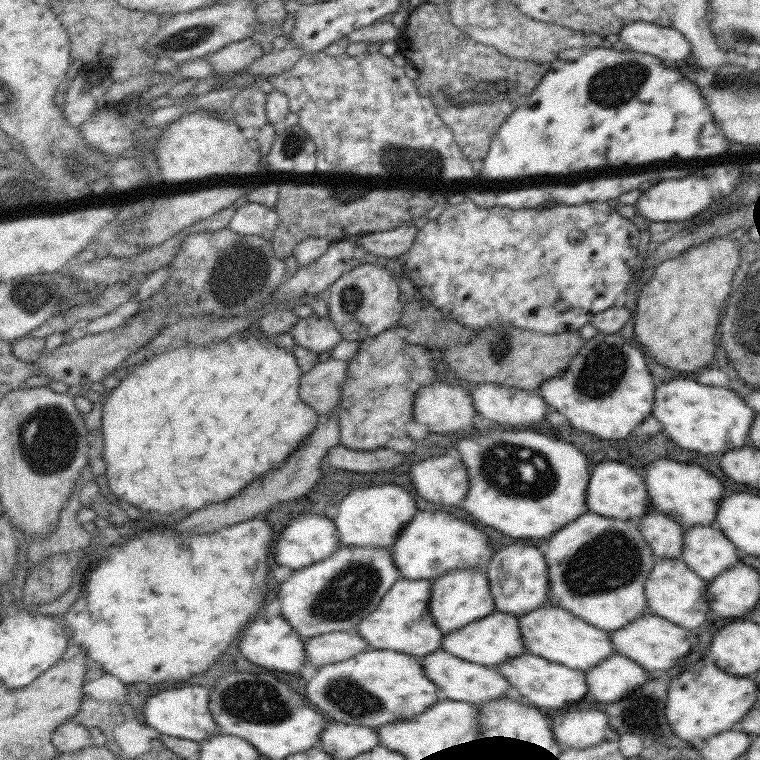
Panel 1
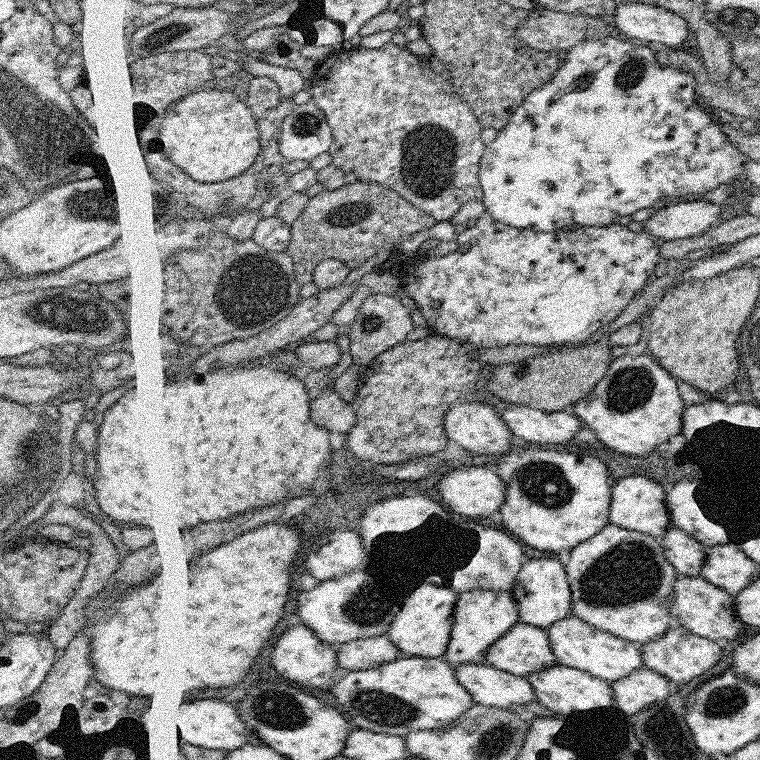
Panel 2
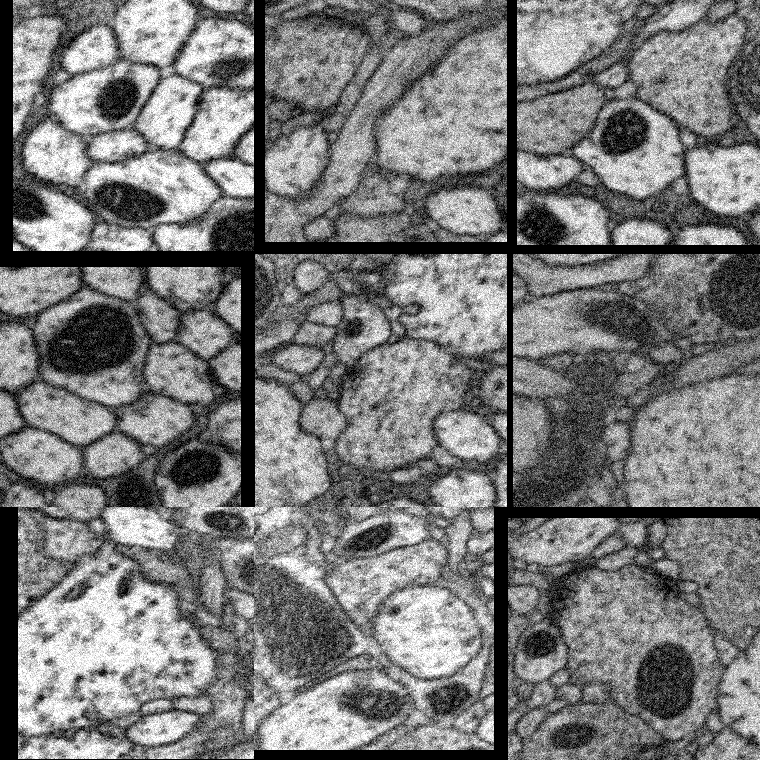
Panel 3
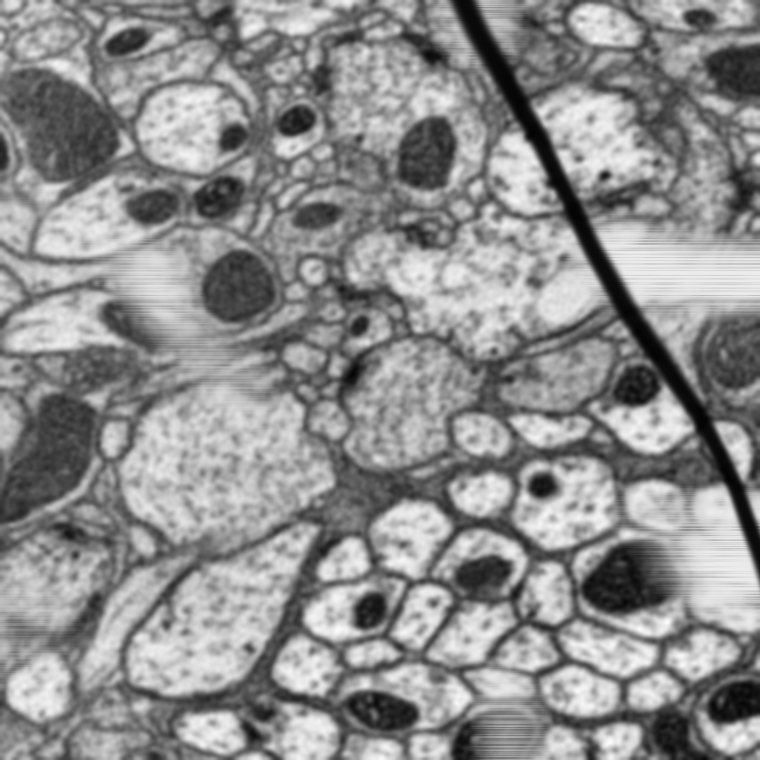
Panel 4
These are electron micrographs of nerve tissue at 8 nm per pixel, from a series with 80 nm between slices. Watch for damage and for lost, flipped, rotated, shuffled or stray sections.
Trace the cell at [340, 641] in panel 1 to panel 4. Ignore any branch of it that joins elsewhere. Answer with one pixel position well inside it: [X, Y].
[379, 653]

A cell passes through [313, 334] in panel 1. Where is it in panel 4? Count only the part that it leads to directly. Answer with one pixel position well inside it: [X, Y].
[300, 356]

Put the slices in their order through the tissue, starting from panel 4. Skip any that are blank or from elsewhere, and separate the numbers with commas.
4, 3, 2, 1

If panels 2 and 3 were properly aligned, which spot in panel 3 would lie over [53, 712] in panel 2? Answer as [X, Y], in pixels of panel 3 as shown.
[327, 193]

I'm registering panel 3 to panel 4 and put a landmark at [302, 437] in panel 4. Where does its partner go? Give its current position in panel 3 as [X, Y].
[297, 442]

